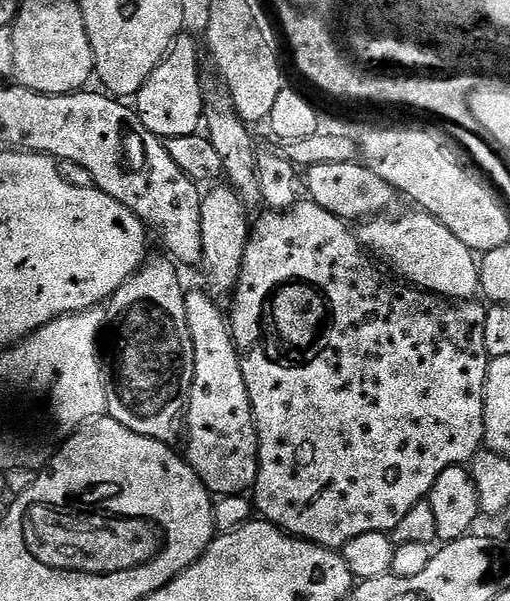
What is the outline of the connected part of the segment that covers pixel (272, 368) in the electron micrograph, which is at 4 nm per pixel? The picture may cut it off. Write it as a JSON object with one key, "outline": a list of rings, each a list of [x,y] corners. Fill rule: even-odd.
{"outline":[[[308,198],[285,211],[265,210],[261,214],[261,225],[252,229],[241,276],[231,293],[231,331],[241,356],[243,382],[247,382],[253,420],[257,424],[257,440],[261,444],[259,470],[251,489],[251,499],[256,511],[268,523],[299,540],[310,540],[320,548],[340,550],[344,544],[351,542],[351,538],[359,538],[359,534],[392,534],[395,526],[399,526],[400,520],[410,512],[411,506],[428,497],[435,486],[435,478],[439,478],[443,470],[468,465],[482,451],[485,443],[485,383],[491,361],[487,354],[487,342],[483,342],[486,305],[454,302],[408,283],[388,280],[376,268],[378,265],[370,259],[366,249],[361,247],[356,231],[346,221],[323,210],[323,206]]]}

